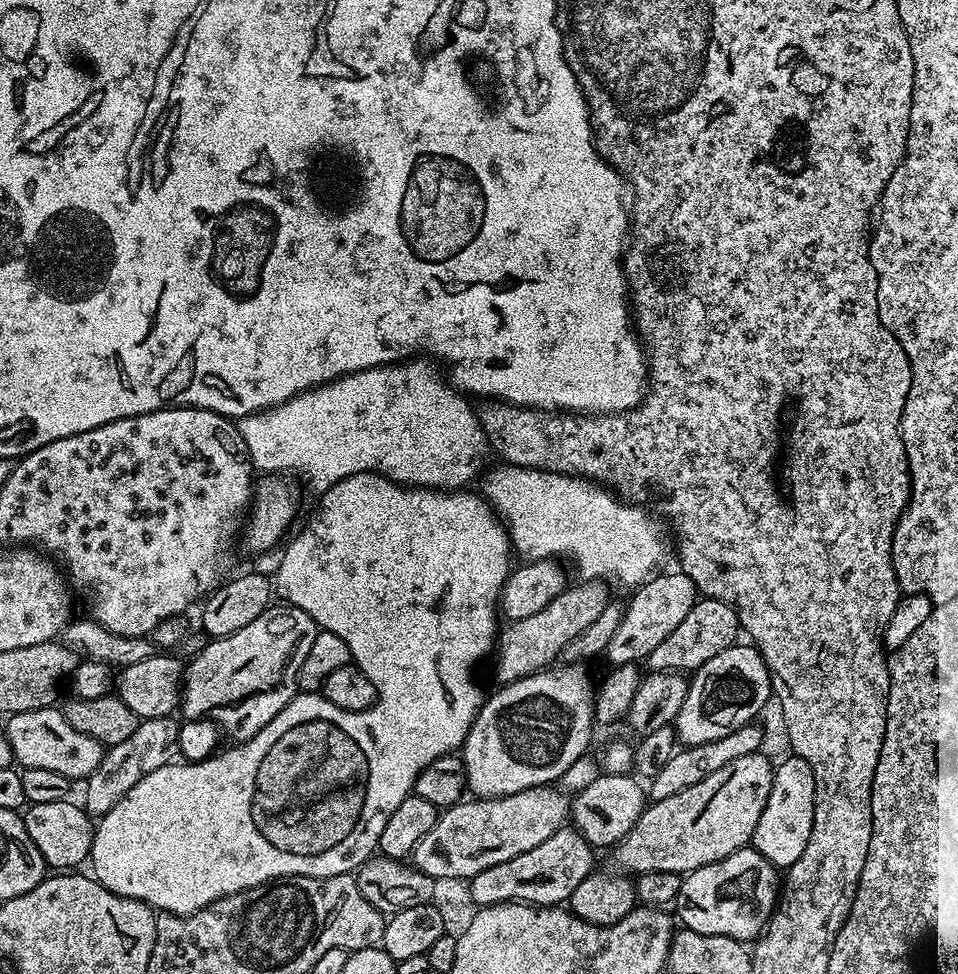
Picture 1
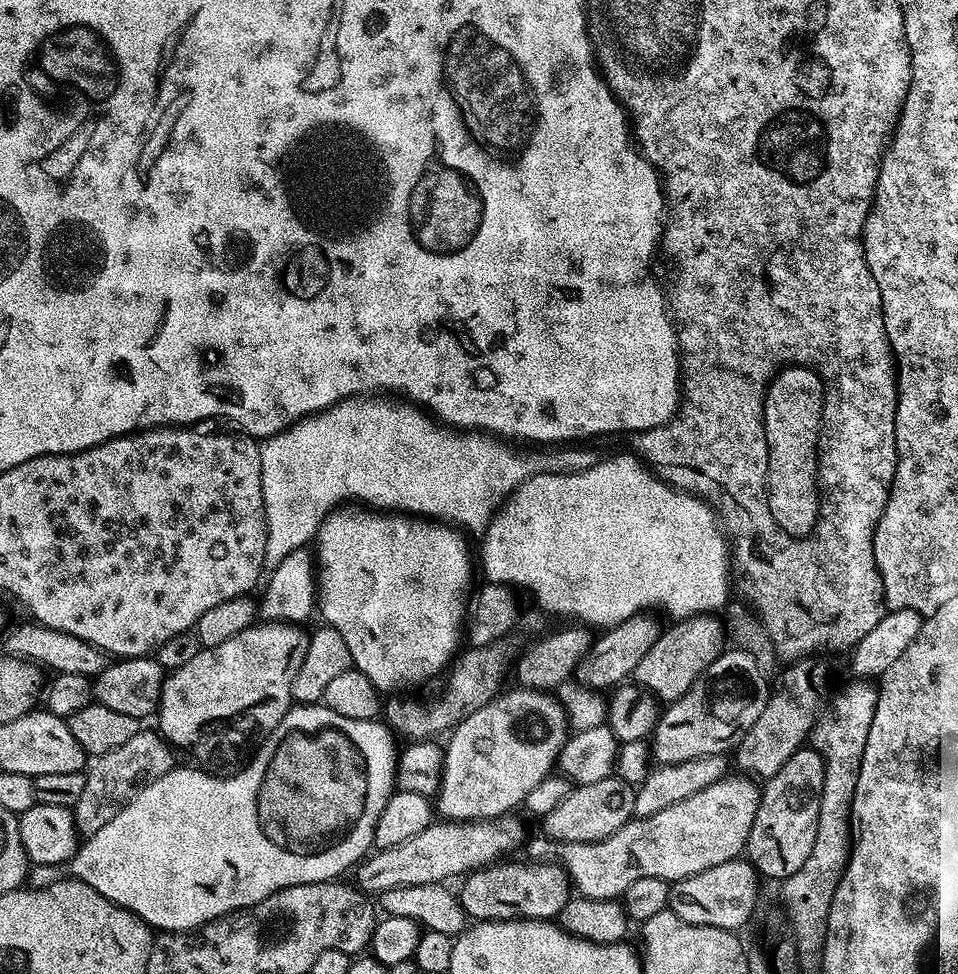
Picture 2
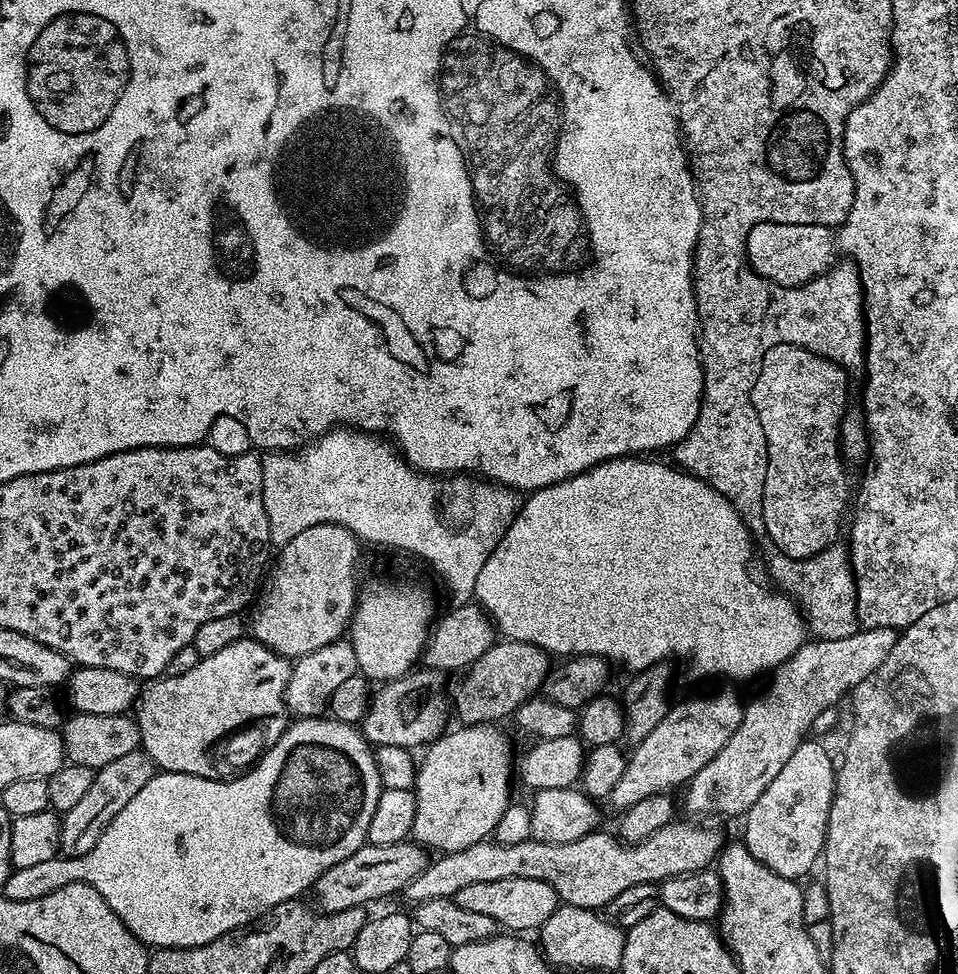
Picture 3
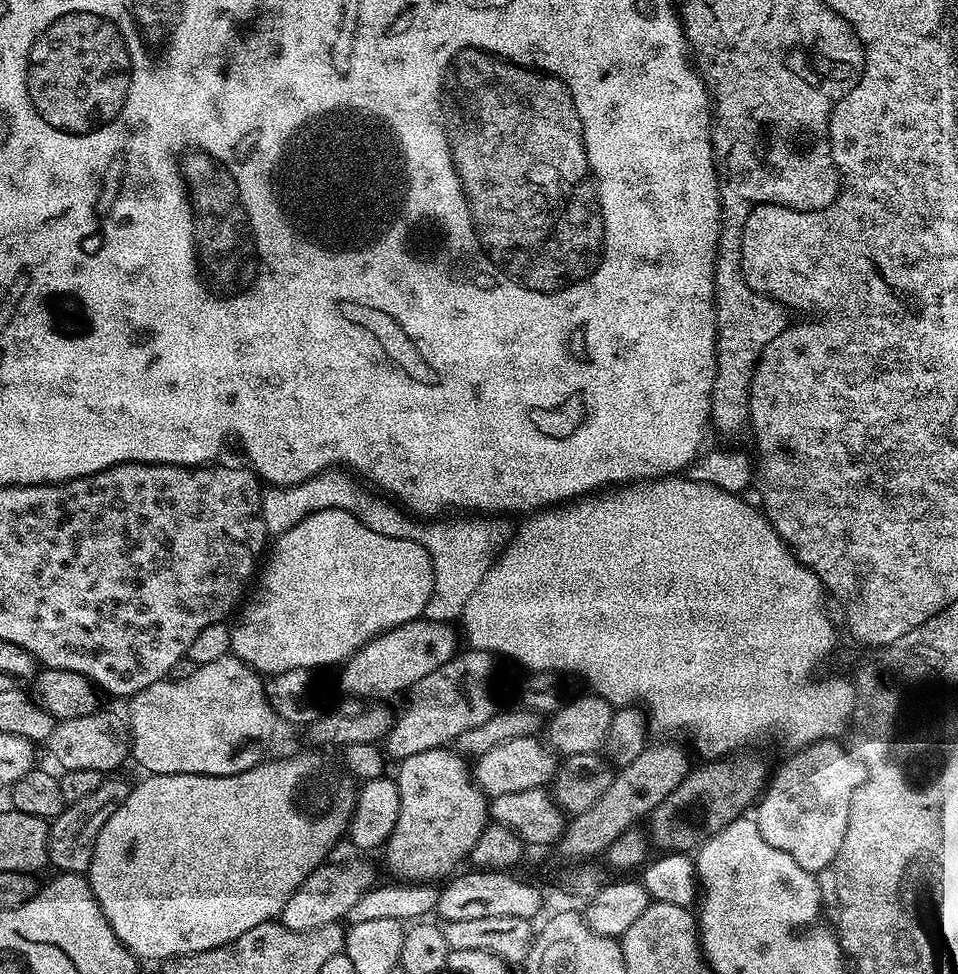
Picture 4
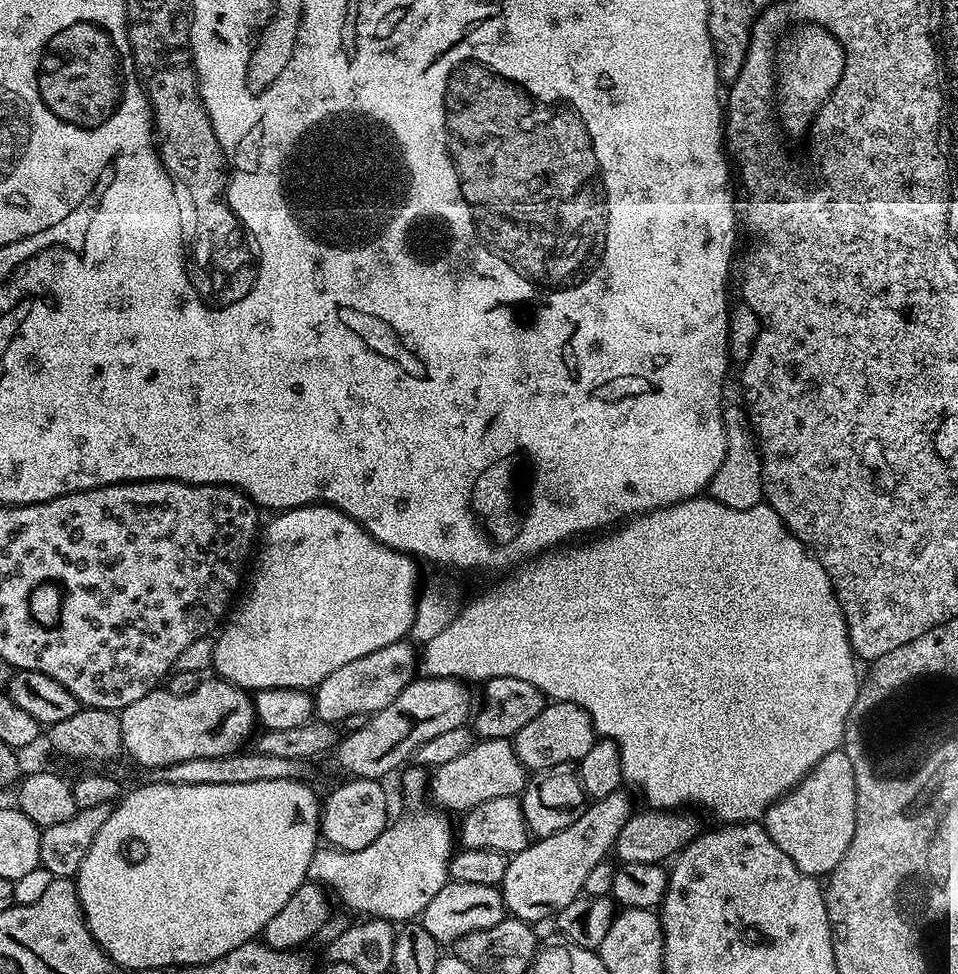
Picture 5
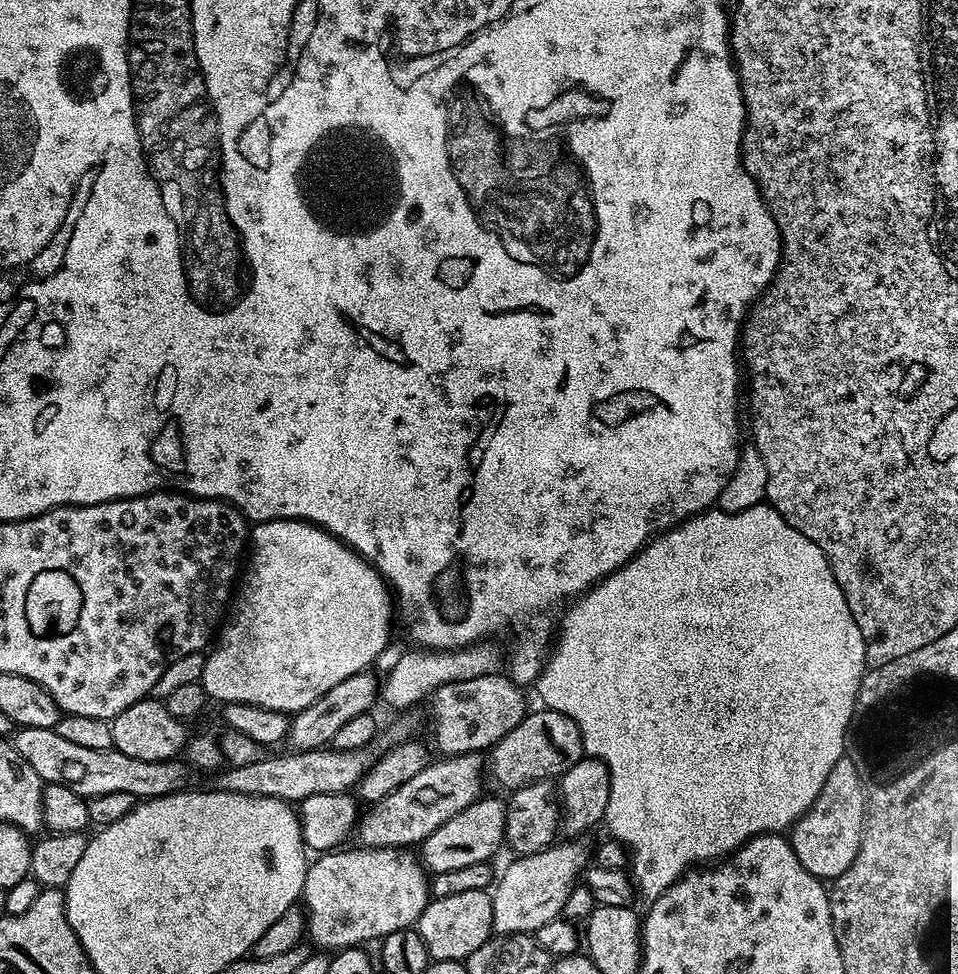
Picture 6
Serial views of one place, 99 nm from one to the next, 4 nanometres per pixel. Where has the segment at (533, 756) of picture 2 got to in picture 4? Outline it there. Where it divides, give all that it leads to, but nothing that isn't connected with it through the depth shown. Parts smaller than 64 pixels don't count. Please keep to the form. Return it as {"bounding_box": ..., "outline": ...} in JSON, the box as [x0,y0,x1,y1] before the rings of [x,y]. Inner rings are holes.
{"bounding_box":[382,747,486,882],"outline":[[[447,747],[422,750],[422,754],[410,754],[410,758],[399,761],[397,768],[400,769],[394,773],[400,799],[398,822],[382,848],[384,860],[397,881],[436,882],[439,876],[447,877],[453,871],[451,868],[471,853],[474,842],[478,842],[482,827],[480,819],[486,816],[486,798],[476,787],[469,765],[464,764],[467,764],[465,757]]]}

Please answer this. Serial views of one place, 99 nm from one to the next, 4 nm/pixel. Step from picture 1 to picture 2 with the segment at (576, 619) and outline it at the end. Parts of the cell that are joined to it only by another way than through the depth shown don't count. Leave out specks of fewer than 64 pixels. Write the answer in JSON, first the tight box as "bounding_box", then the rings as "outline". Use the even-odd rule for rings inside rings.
{"bounding_box":[382,642,514,742],"outline":[[[497,642],[495,644],[487,644],[486,646],[482,646],[481,648],[474,648],[471,646],[465,647],[463,651],[461,651],[459,655],[457,655],[455,659],[453,659],[450,667],[447,669],[446,675],[443,677],[443,680],[445,679],[444,692],[438,693],[437,696],[434,697],[433,700],[429,702],[428,708],[426,705],[423,704],[422,701],[419,700],[418,697],[412,696],[416,694],[392,694],[392,695],[389,695],[392,697],[390,697],[388,701],[387,699],[385,699],[382,704],[383,723],[387,724],[388,727],[392,729],[393,733],[395,733],[397,737],[403,738],[403,736],[405,736],[403,739],[408,742],[415,742],[418,740],[430,740],[430,739],[439,737],[438,735],[439,732],[445,731],[444,733],[447,733],[449,730],[455,728],[457,724],[462,723],[462,721],[464,721],[470,714],[474,714],[474,710],[478,710],[482,706],[486,706],[486,702],[490,702],[491,700],[496,699],[498,693],[501,691],[501,688],[502,688],[502,685],[500,685],[500,682],[503,680],[504,675],[506,675],[507,672],[509,675],[510,669],[513,667],[513,664],[514,664],[514,651],[512,652],[512,648],[510,645],[508,645],[508,642]]]}

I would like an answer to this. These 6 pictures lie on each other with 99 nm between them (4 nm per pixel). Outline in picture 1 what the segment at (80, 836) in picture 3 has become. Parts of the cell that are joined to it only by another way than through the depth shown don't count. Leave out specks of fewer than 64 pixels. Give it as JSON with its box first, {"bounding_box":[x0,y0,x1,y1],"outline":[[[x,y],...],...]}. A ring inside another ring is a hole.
{"bounding_box":[83,716,181,818],"outline":[[[172,716],[141,721],[125,741],[111,745],[104,753],[98,768],[87,777],[83,807],[89,815],[100,818],[117,804],[146,774],[173,763],[179,755],[179,730],[181,723]]]}

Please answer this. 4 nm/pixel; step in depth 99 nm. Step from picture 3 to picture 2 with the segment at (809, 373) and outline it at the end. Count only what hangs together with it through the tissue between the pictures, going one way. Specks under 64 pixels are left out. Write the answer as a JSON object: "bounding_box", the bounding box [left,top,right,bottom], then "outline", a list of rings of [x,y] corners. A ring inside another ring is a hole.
{"bounding_box":[762,366,822,538],"outline":[[[784,366],[764,389],[762,431],[768,448],[766,495],[768,509],[787,536],[803,538],[816,525],[819,511],[816,483],[816,442],[822,423],[822,381],[817,372]]]}

